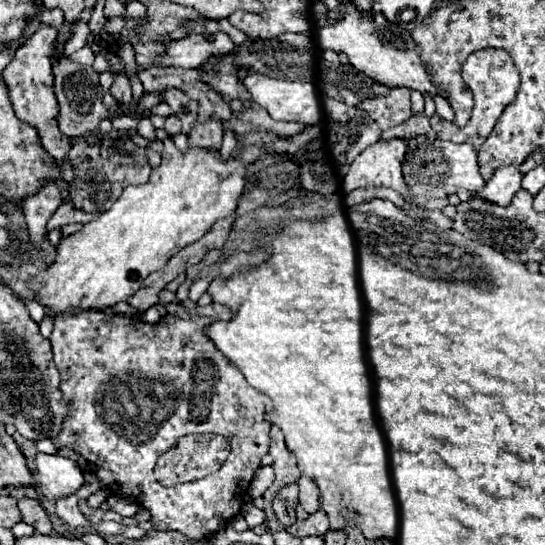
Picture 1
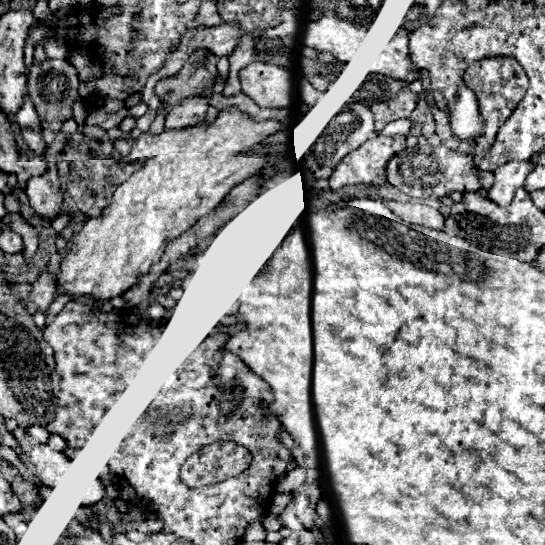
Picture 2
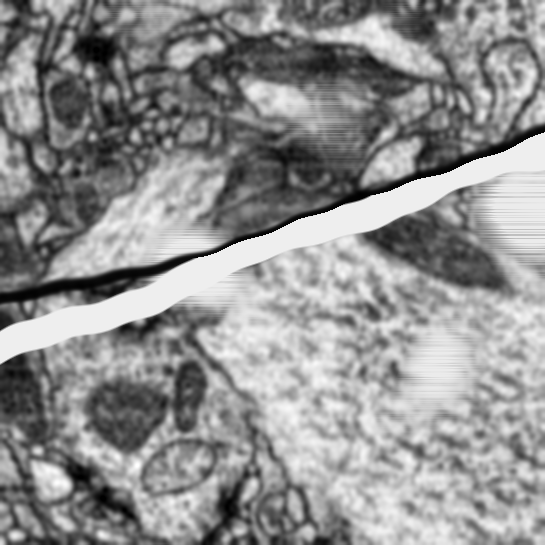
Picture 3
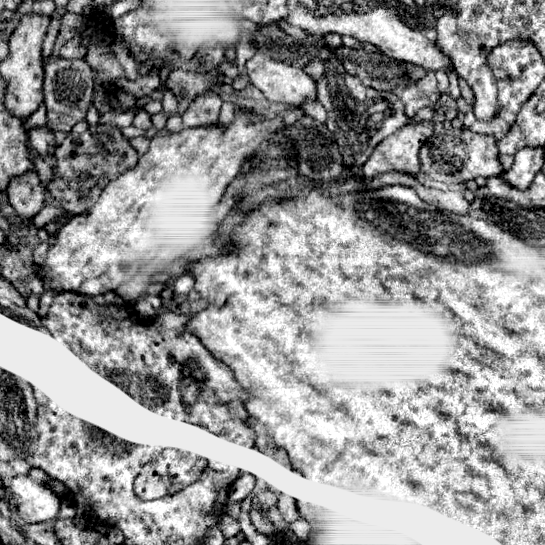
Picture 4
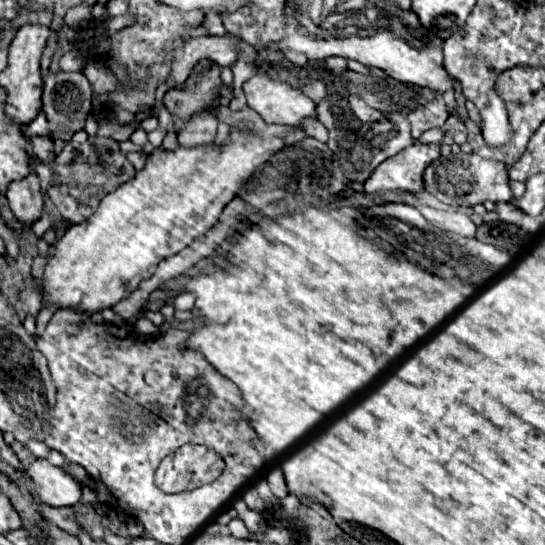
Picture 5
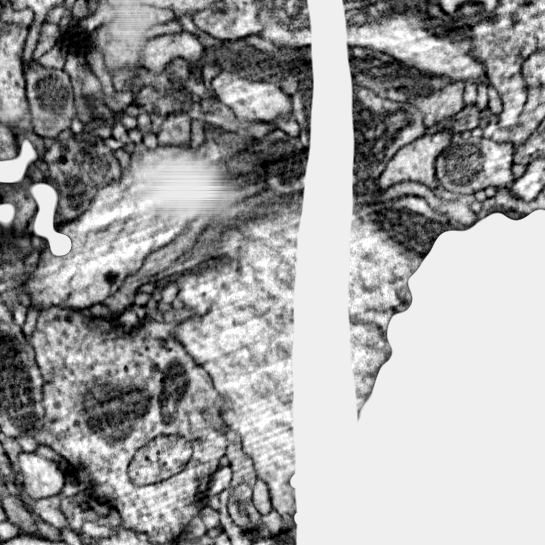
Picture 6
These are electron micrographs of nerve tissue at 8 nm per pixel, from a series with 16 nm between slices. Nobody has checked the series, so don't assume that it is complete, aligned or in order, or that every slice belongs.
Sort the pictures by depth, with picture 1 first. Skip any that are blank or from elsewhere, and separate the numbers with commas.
1, 3, 6, 4, 5, 2

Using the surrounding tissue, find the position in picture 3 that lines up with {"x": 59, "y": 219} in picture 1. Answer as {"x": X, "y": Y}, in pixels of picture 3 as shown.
{"x": 50, "y": 234}

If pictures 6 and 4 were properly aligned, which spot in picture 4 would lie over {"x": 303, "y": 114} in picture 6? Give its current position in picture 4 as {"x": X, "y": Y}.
{"x": 329, "y": 102}

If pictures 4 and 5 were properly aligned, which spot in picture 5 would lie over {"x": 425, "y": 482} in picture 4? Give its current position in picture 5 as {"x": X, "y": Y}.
{"x": 404, "y": 483}

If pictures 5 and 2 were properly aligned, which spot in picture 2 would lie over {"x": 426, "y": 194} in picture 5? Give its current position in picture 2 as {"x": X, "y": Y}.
{"x": 392, "y": 188}

